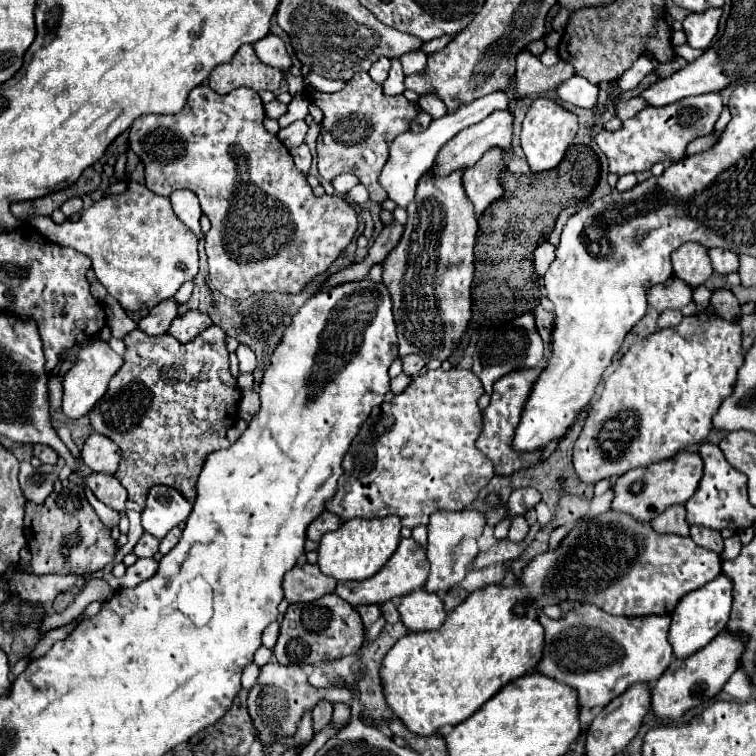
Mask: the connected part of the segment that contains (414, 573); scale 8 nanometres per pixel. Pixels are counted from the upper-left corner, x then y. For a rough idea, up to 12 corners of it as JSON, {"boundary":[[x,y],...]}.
{"boundary":[[403,538],[363,582],[337,582],[351,606],[383,604],[423,588],[427,554]]}

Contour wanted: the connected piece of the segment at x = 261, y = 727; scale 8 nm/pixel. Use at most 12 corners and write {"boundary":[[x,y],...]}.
{"boundary":[[261,666],[249,714],[261,744],[293,734],[321,698],[349,704],[343,688],[313,688],[299,666]]}

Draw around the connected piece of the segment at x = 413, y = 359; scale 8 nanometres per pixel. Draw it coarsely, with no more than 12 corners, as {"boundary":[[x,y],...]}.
{"boundary":[[415,354],[403,356],[403,372],[417,376],[425,360]]}

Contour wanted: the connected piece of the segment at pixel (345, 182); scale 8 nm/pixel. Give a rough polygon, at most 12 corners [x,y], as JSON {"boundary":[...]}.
{"boundary":[[341,174],[331,184],[345,196],[359,184],[355,174]]}

